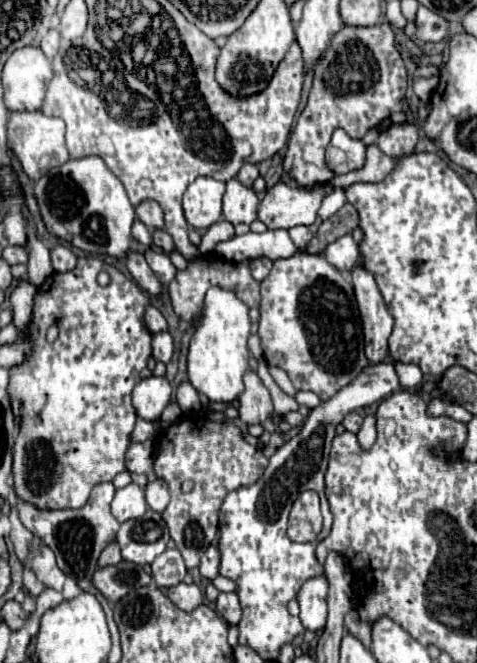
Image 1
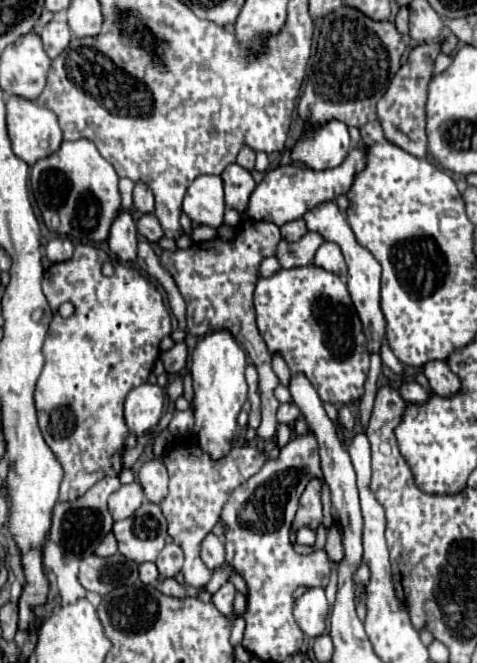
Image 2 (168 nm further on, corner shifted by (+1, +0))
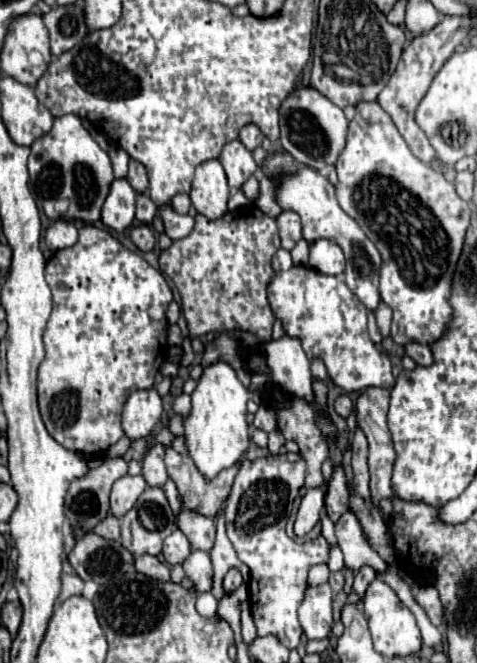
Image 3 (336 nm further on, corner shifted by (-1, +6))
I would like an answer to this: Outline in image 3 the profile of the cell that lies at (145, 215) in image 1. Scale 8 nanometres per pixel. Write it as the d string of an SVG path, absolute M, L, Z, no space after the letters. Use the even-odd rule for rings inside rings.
M130 160L128 162L128 182L136 192L144 192L148 188L148 176L146 176L146 168L138 162L138 160Z

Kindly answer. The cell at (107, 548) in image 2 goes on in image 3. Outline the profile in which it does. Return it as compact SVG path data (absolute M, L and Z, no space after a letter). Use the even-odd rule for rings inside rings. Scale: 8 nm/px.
M108 514L96 528L94 532L102 538L110 538L110 540L120 540L120 520L114 518L112 514Z

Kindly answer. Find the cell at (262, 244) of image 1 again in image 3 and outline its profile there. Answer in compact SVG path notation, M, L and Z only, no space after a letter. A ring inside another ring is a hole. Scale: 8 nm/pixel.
M300 240L294 250L292 250L292 260L296 266L306 266L308 264L308 248L310 244L306 240Z

